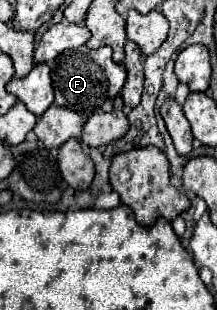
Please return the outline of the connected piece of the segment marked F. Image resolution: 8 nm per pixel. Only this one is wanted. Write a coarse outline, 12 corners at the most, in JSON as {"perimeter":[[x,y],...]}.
{"perimeter":[[109,46],[55,60],[55,104],[113,110],[127,70]]}

